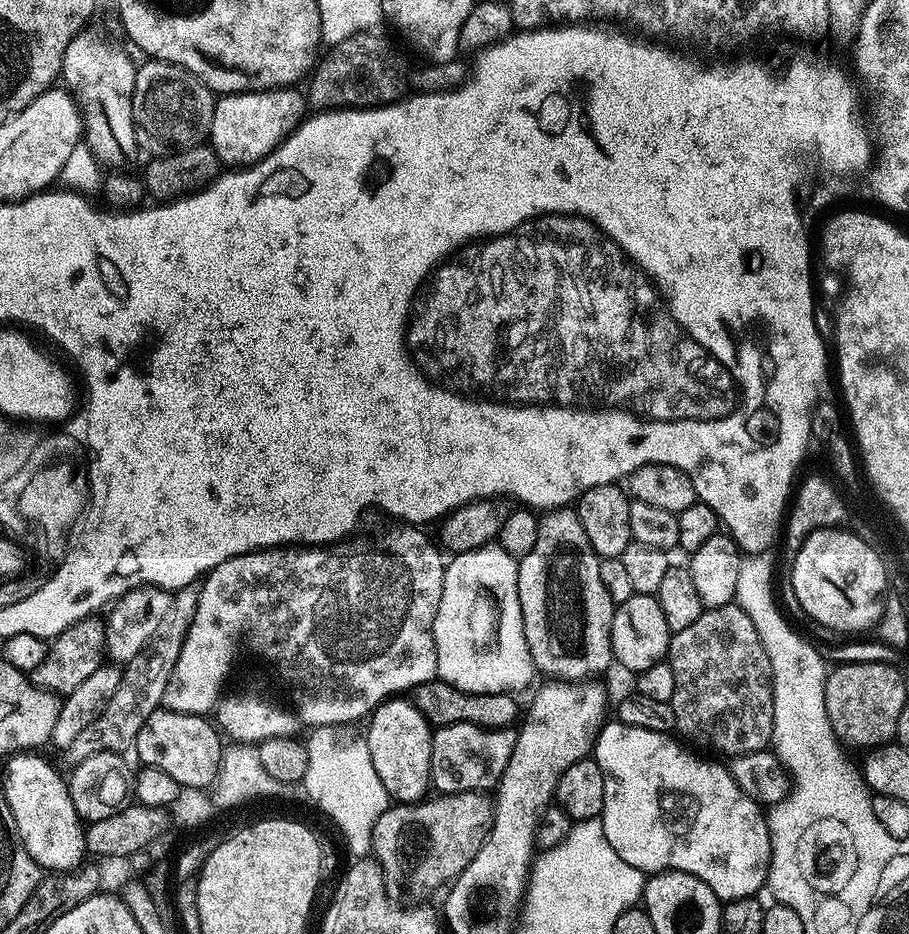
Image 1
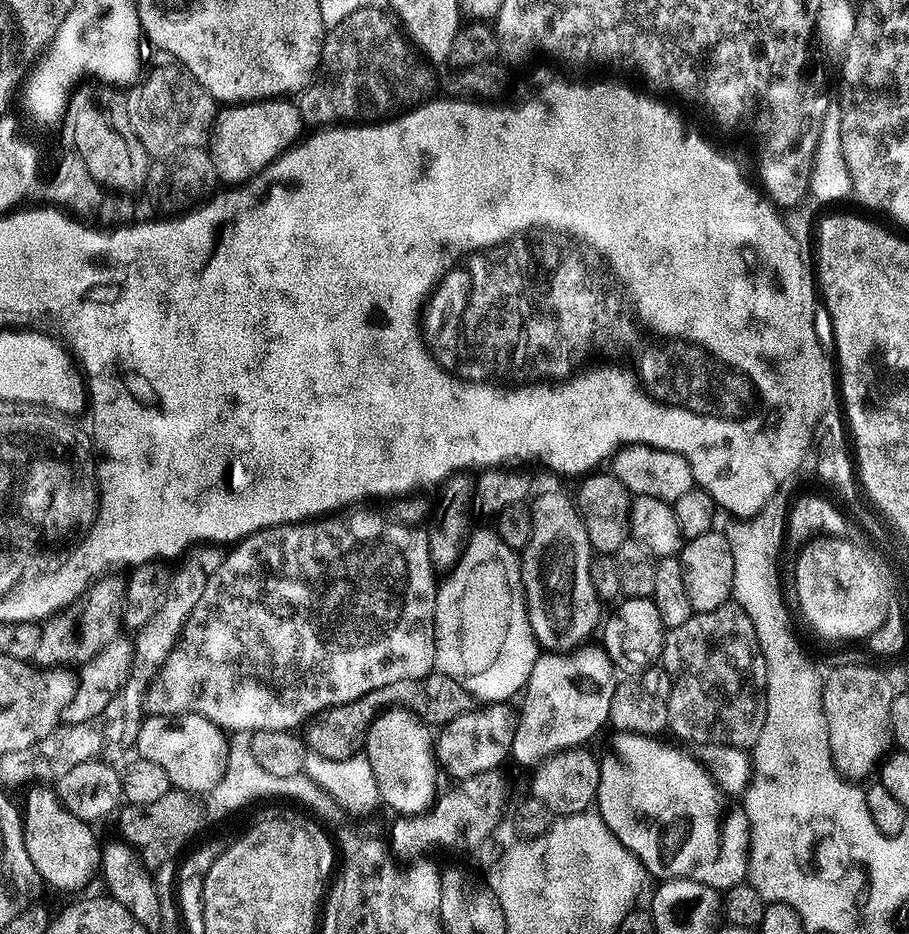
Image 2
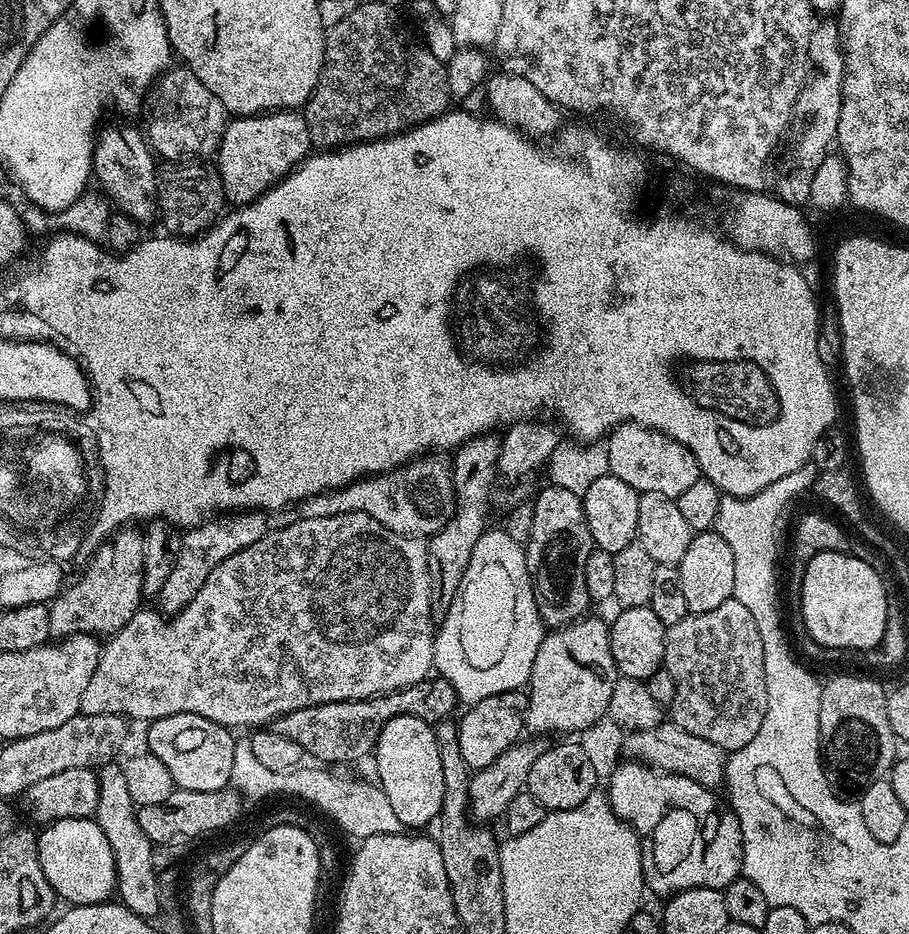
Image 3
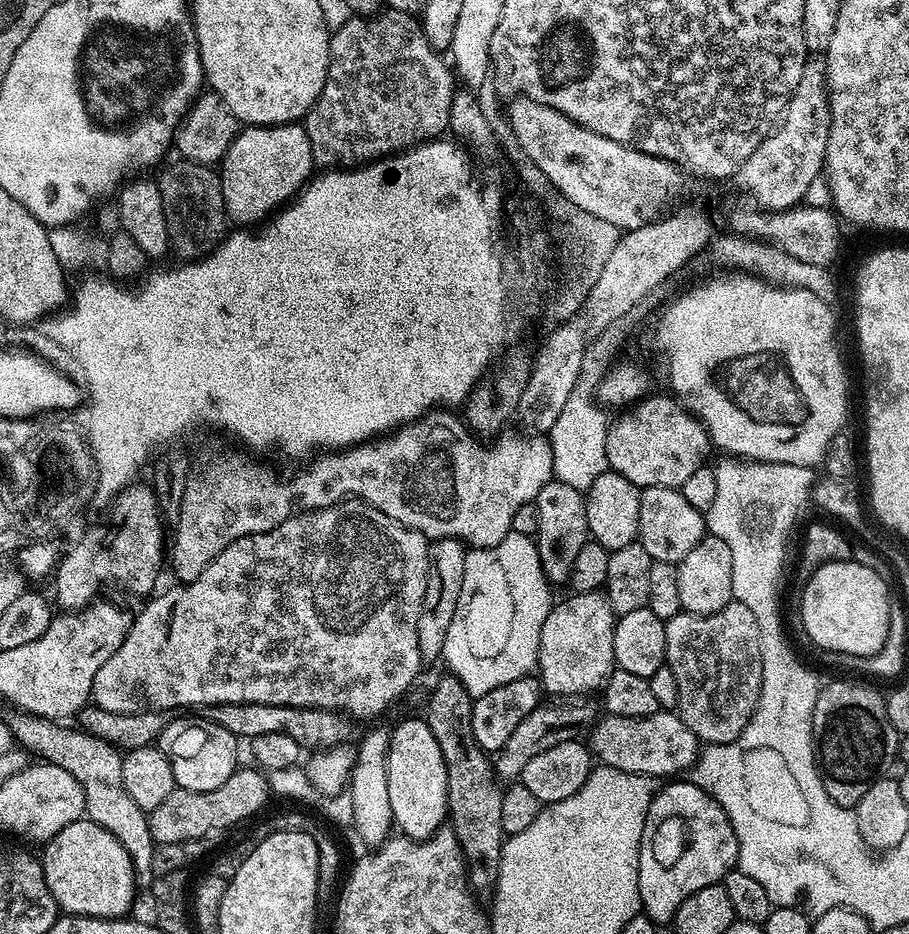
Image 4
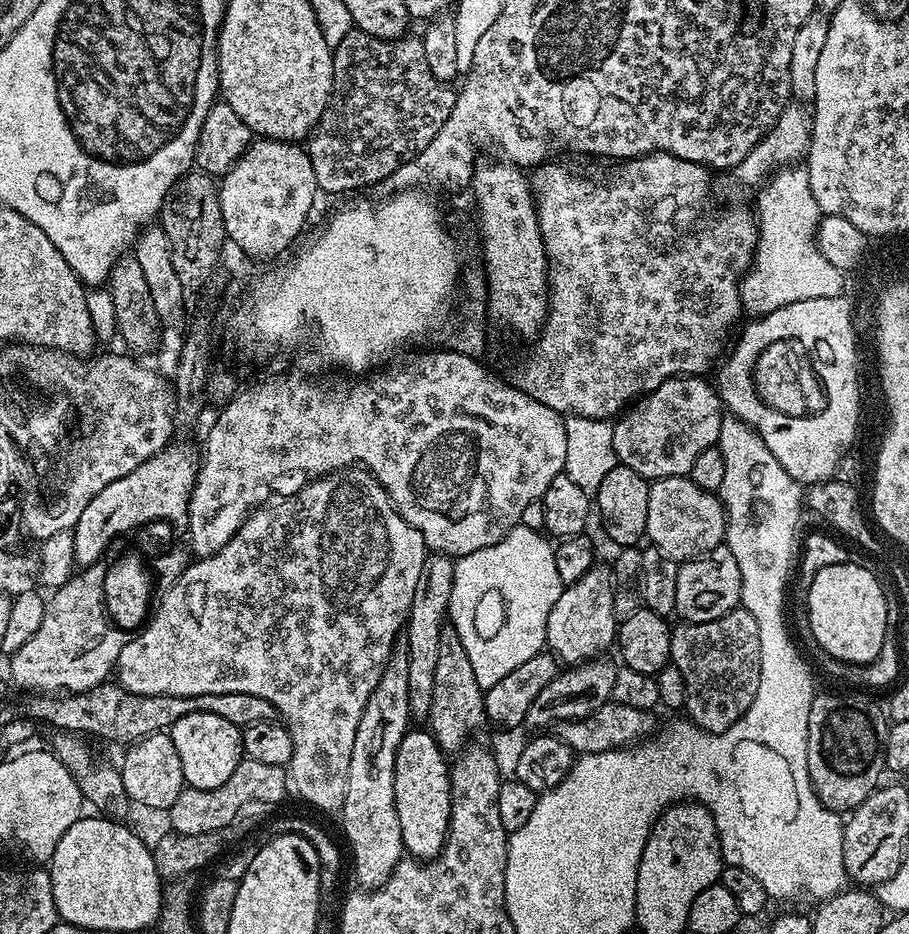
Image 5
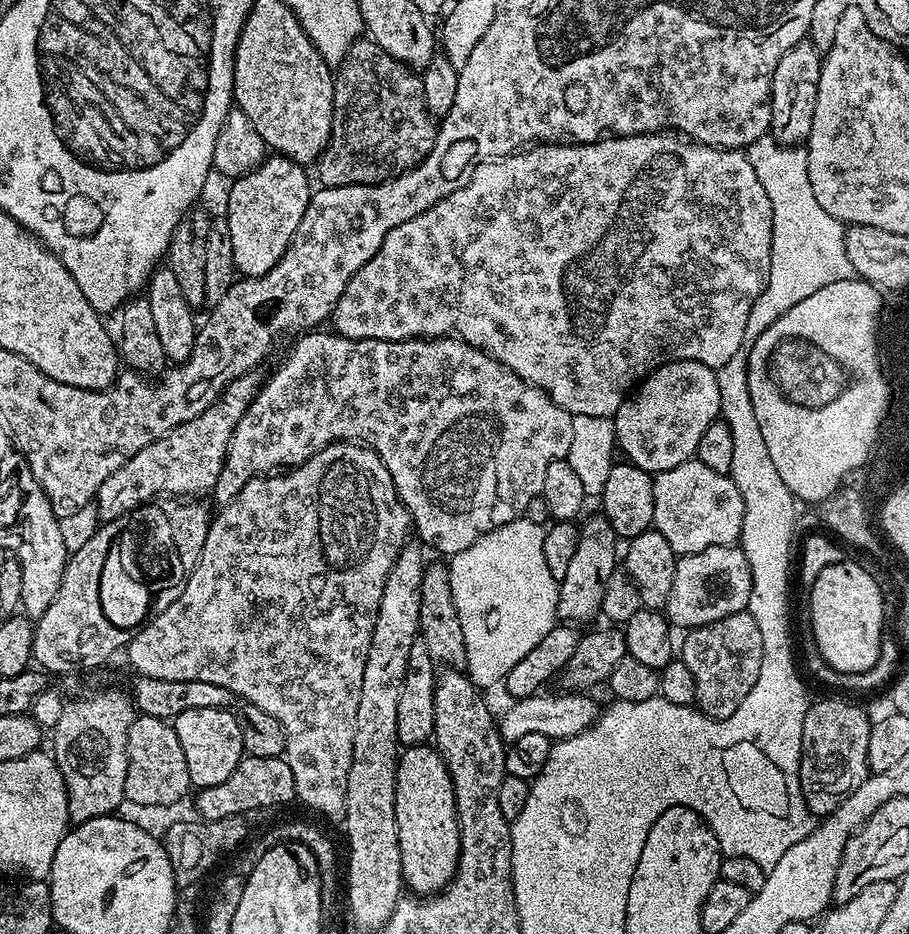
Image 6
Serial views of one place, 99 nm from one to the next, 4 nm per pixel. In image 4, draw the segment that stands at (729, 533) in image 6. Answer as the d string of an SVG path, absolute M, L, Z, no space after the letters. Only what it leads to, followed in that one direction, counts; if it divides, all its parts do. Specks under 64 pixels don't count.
M645 488L640 494L640 505L638 506L638 530L640 535L638 542L650 554L652 561L661 560L667 564L679 565L681 560L698 546L698 542L706 535L706 516L705 513L698 511L679 490L674 488Z

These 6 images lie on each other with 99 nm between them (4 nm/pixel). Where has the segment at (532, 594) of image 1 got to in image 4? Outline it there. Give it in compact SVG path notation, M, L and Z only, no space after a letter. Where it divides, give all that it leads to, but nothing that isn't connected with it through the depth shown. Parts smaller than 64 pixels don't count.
M553 478L546 486L542 486L534 503L538 510L538 530L534 539L544 576L549 585L567 585L572 578L574 558L578 558L578 552L590 539L586 522L584 492Z

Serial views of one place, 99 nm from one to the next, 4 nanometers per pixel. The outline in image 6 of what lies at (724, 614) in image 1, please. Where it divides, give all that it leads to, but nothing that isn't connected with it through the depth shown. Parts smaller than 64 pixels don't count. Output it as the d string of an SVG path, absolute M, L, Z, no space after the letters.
M735 612L726 618L718 618L709 624L703 624L697 628L687 629L683 633L684 641L679 641L678 658L690 670L694 678L694 690L696 691L695 707L712 720L725 720L742 706L742 698L754 690L754 682L758 682L758 674L762 670L762 633L758 630L758 622L747 612Z

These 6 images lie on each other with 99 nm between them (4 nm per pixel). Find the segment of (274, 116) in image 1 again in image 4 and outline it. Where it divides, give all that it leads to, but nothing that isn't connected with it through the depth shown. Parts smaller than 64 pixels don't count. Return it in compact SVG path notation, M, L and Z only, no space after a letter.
M303 123L248 126L237 131L234 142L226 150L224 159L218 165L227 219L236 226L256 226L267 221L273 213L283 208L309 183L313 175L312 171L314 172L314 165L310 138L306 134Z

